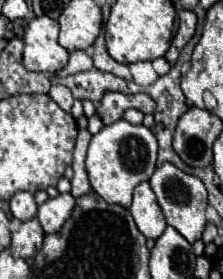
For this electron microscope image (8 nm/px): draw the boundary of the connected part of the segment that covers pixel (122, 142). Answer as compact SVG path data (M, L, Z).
M118 120L110 126L104 126L98 134L92 136L86 156L86 170L92 190L106 202L128 208L132 204L134 188L148 180L156 170L156 150L156 136L144 124L134 126L126 120Z

